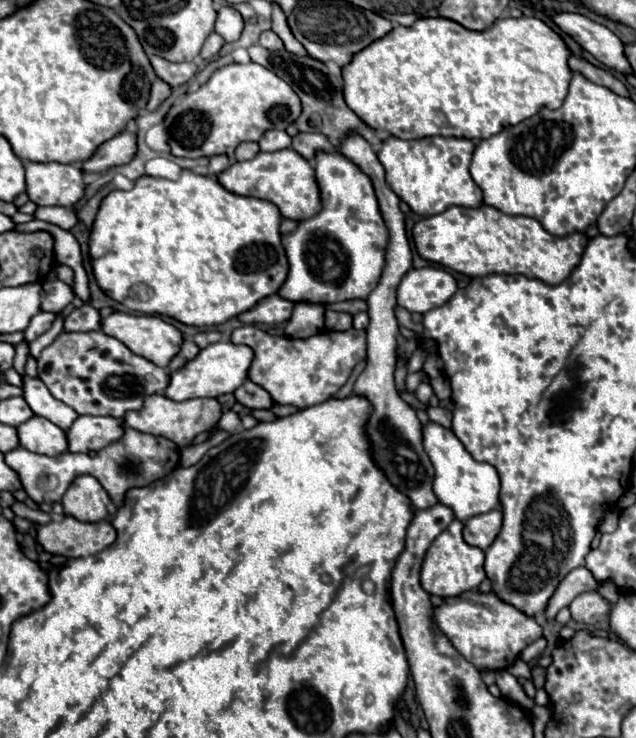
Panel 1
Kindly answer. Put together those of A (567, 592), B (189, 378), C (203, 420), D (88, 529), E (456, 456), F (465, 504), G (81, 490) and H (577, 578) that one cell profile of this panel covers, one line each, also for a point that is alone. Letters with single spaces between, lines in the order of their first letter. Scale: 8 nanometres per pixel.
A H
B
C
D
E F
G

